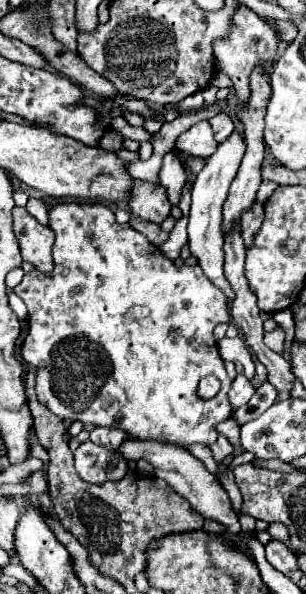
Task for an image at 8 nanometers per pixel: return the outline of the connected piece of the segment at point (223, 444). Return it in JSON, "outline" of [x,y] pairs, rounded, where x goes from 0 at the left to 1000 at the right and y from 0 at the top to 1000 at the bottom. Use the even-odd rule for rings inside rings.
{"outline":[[[716,734],[716,741],[690,751],[690,761],[696,761],[703,778],[709,778],[709,781],[722,781],[722,778],[729,778],[729,771],[735,771],[742,764],[755,764],[755,761],[761,761],[761,751],[755,751],[755,744],[748,744],[735,734]]]}

